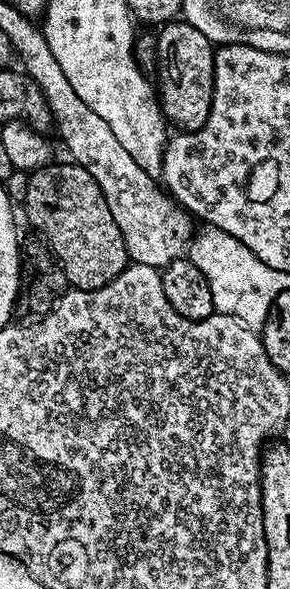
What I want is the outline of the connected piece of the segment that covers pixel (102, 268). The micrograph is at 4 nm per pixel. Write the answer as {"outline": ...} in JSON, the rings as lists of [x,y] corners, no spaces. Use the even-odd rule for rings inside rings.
{"outline":[[[64,160],[56,166],[50,164],[32,171],[27,184],[27,194],[23,201],[29,222],[43,235],[57,262],[63,268],[70,287],[74,290],[98,290],[115,276],[119,276],[130,265],[127,244],[123,244],[123,232],[103,200],[95,176],[87,168],[72,161]]]}

